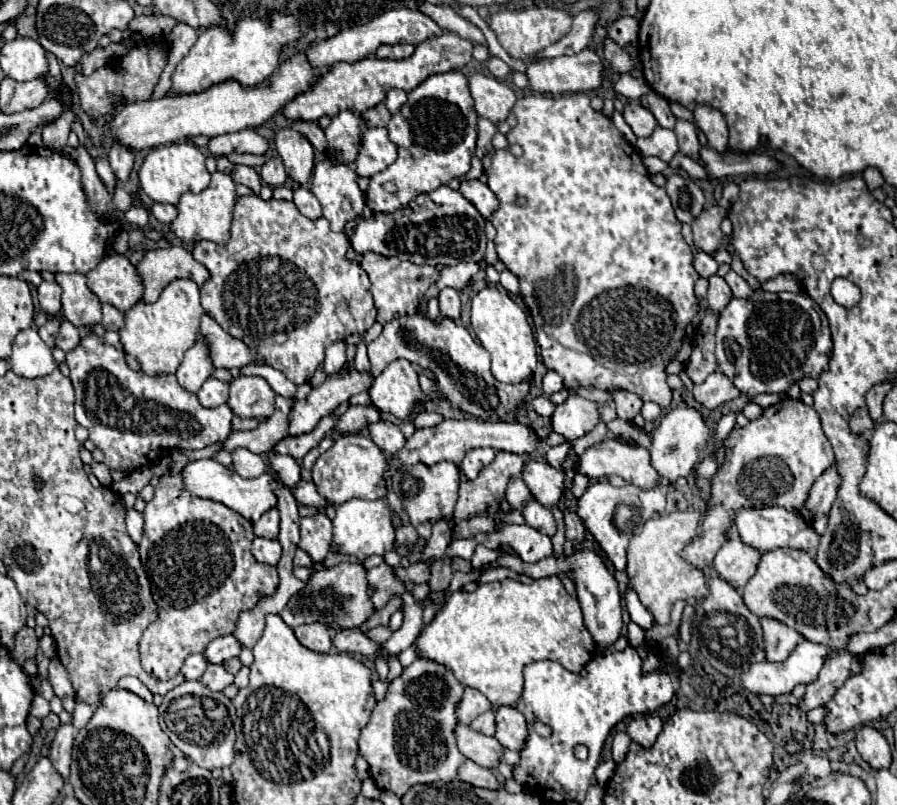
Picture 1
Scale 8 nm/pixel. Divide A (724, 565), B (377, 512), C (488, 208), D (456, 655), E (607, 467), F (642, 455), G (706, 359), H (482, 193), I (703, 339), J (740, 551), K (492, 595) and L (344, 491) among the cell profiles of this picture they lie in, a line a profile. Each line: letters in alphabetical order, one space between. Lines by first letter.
A J
B
C H
D K
E F
G I
L

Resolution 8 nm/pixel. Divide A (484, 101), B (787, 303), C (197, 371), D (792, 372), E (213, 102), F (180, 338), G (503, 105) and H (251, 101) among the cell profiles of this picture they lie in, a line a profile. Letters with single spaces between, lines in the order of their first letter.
A G
B D
C
E H
F

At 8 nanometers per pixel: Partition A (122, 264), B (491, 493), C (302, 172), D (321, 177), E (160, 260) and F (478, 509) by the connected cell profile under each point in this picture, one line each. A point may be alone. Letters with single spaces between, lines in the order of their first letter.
A
B F
C
D
E

